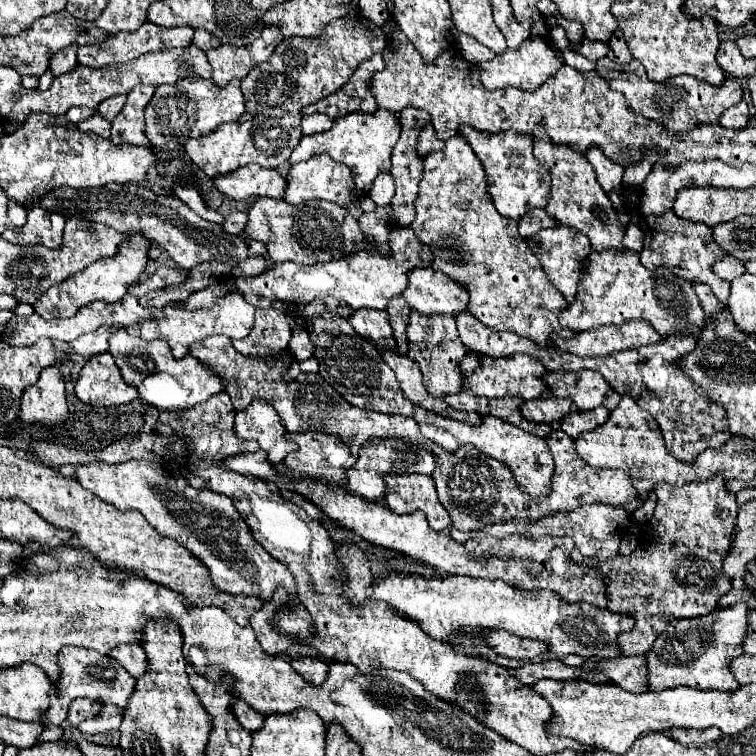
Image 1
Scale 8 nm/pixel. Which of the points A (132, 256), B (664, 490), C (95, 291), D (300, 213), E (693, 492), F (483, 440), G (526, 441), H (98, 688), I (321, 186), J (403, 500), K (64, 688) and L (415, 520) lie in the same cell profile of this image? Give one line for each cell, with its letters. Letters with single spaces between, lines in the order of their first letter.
A C
B E
D
F G
H K
I
J
L

